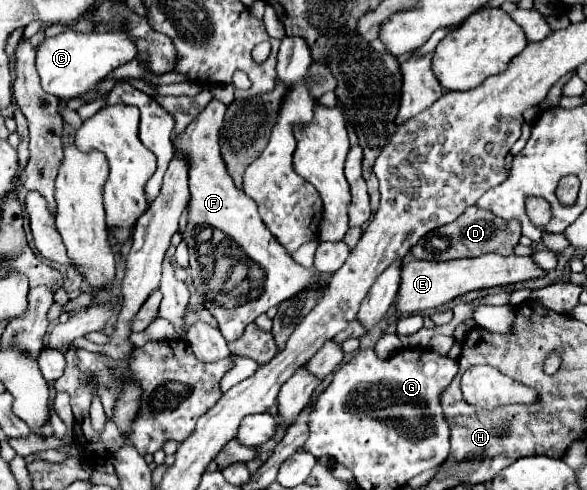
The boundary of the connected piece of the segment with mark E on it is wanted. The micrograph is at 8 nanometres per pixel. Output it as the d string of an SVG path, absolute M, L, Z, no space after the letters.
M483 254L477 258L459 258L449 262L429 262L429 260L411 260L401 264L401 284L395 300L395 308L401 314L413 314L429 308L437 308L471 290L491 288L491 286L509 286L515 282L539 278L545 272L531 260L521 256L499 256Z

